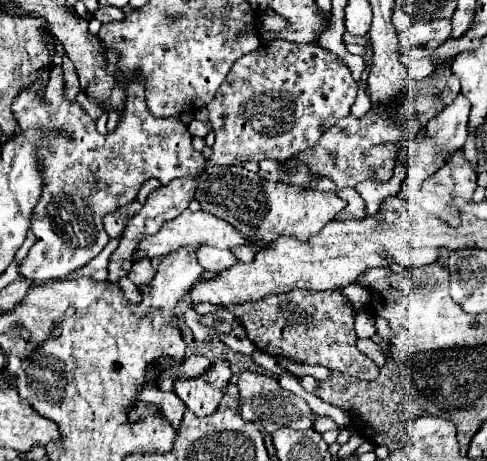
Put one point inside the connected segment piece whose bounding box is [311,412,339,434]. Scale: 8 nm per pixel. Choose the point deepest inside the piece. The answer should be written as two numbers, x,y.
322,423

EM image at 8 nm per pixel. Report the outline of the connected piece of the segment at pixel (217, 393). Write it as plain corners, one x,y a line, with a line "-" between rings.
227,360
213,362
201,376
175,382
175,394
185,402
185,406
197,416
207,416
215,412
221,396
227,390
231,368

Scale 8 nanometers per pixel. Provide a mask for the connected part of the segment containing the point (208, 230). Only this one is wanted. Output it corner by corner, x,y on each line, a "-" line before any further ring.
185,210
183,214
179,214
179,218
173,218
171,222
165,222
157,234
143,238
143,242
141,242
139,248
135,250
133,258
141,258
141,256
157,258
157,256
165,256
165,254
169,254
169,252
181,250
181,248
185,248
185,246
201,246
201,244
233,250
235,246
247,244
247,236
243,236
239,230
231,228
229,222
217,218
217,216
209,214
209,212
203,212
203,210
197,210
197,212

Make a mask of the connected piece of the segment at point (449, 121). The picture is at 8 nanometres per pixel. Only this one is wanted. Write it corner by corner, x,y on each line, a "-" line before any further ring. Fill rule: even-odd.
457,94
457,98
437,118
429,120
425,137
421,136
421,138
417,138
418,143
415,143
415,146
409,146
409,150
407,150
409,152
409,162
407,162
406,166
405,182
414,180
415,187
419,186
419,189
423,182
445,162
447,154
453,154
455,150
463,148
465,138
467,138
469,110
471,110
471,104
467,102
467,98
463,98
461,94

